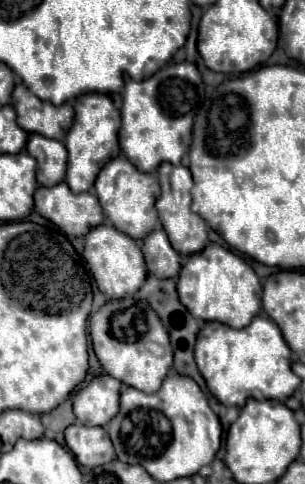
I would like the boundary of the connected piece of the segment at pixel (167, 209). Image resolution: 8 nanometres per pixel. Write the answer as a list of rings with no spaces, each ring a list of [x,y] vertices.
[[[160,164],[158,180],[160,180],[160,186],[162,186],[162,194],[156,202],[156,210],[158,210],[158,218],[160,218],[166,234],[170,236],[170,244],[174,244],[174,250],[182,256],[200,252],[206,246],[206,240],[208,240],[208,226],[202,220],[202,216],[198,216],[190,210],[190,204],[192,204],[192,198],[190,198],[190,188],[192,188],[190,170],[182,164],[178,164],[178,166]]]

